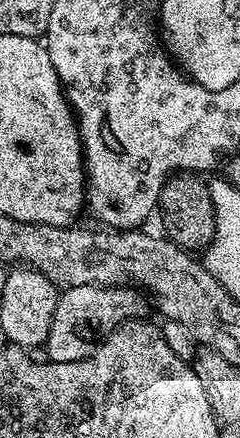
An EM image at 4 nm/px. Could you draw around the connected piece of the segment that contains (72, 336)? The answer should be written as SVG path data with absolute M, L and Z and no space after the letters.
M94 283L60 290L57 309L53 309L53 325L49 325L49 337L45 344L46 358L53 363L85 358L122 323L126 323L129 319L140 318L146 307L149 307L148 300L130 285L102 287Z

